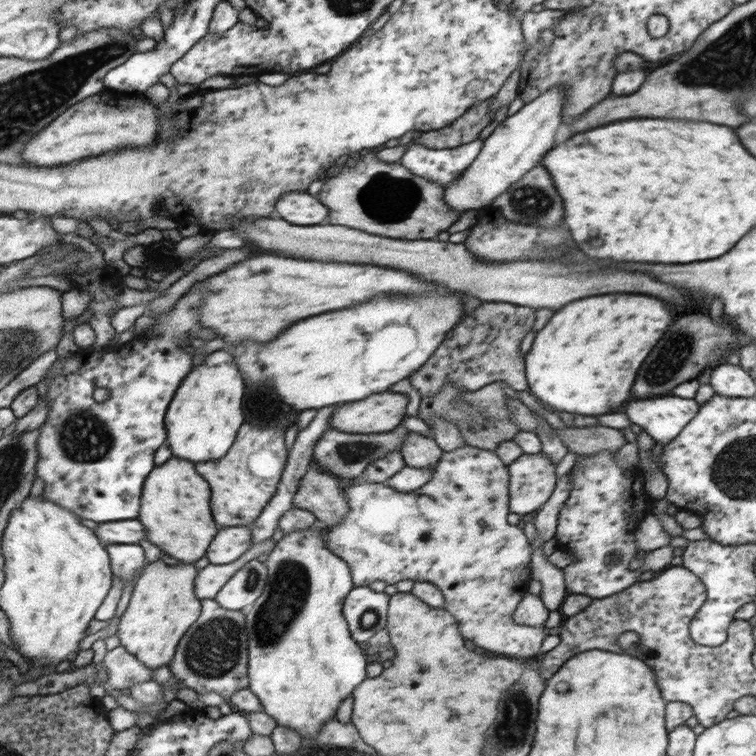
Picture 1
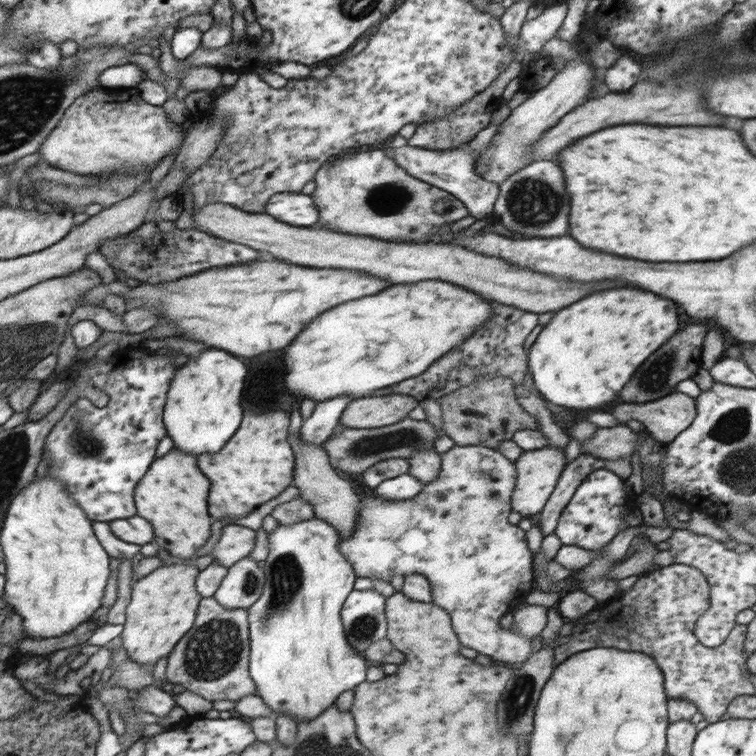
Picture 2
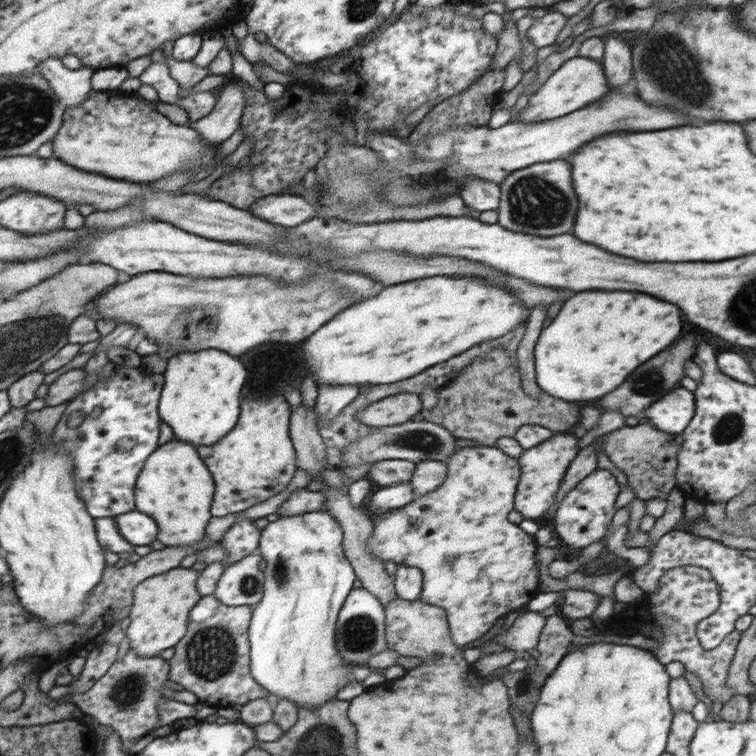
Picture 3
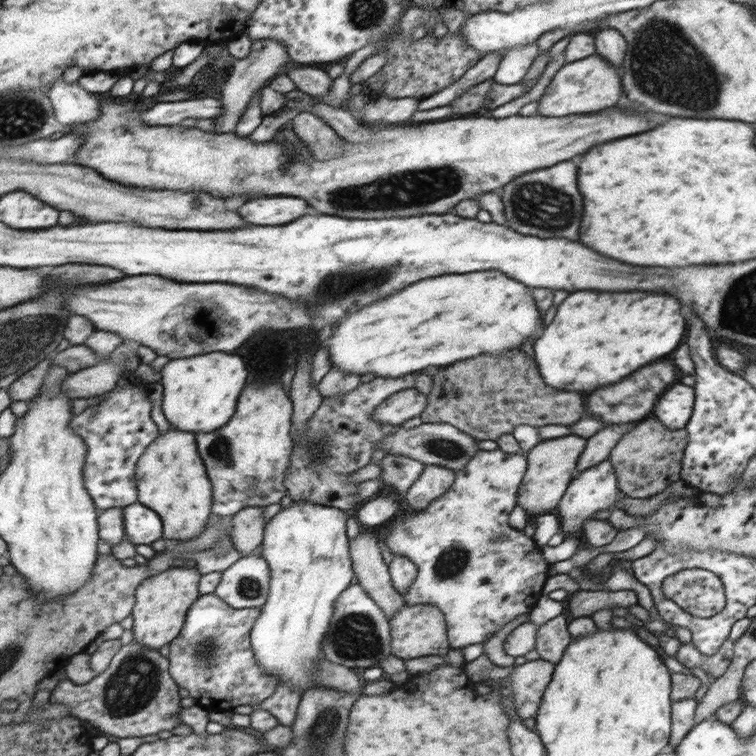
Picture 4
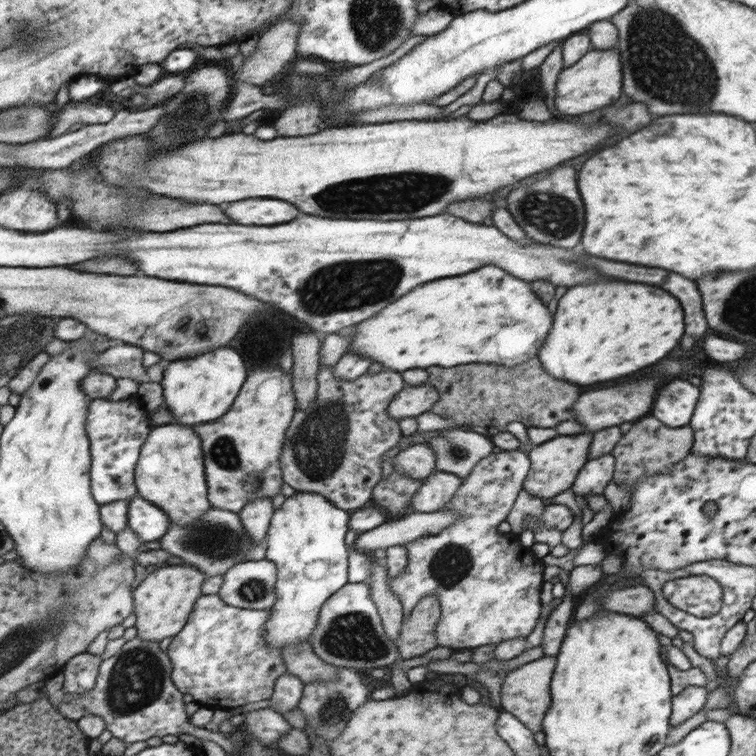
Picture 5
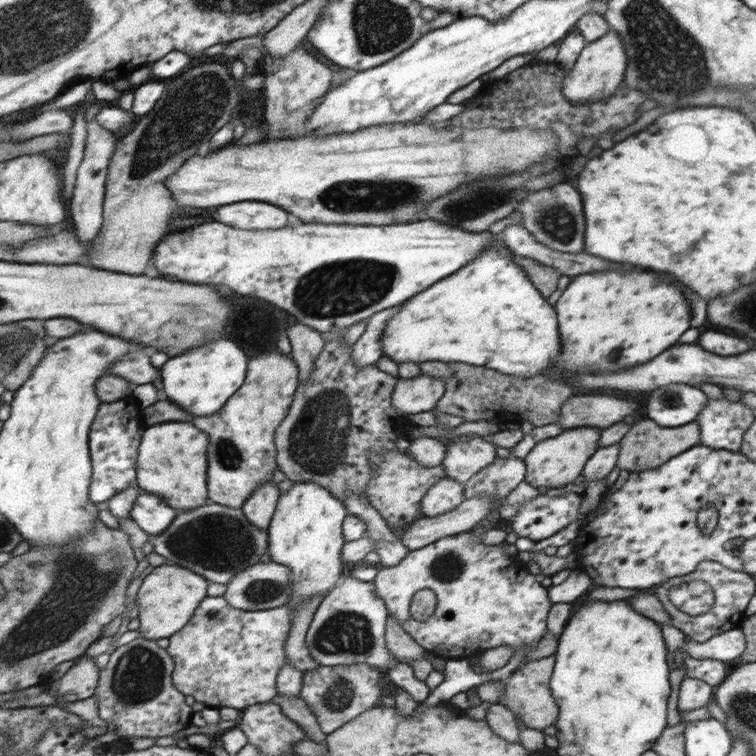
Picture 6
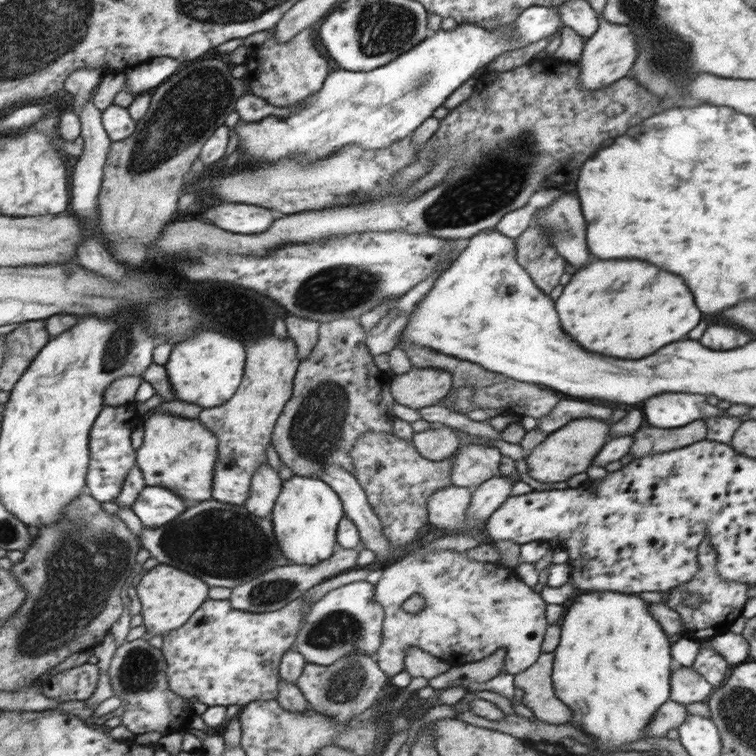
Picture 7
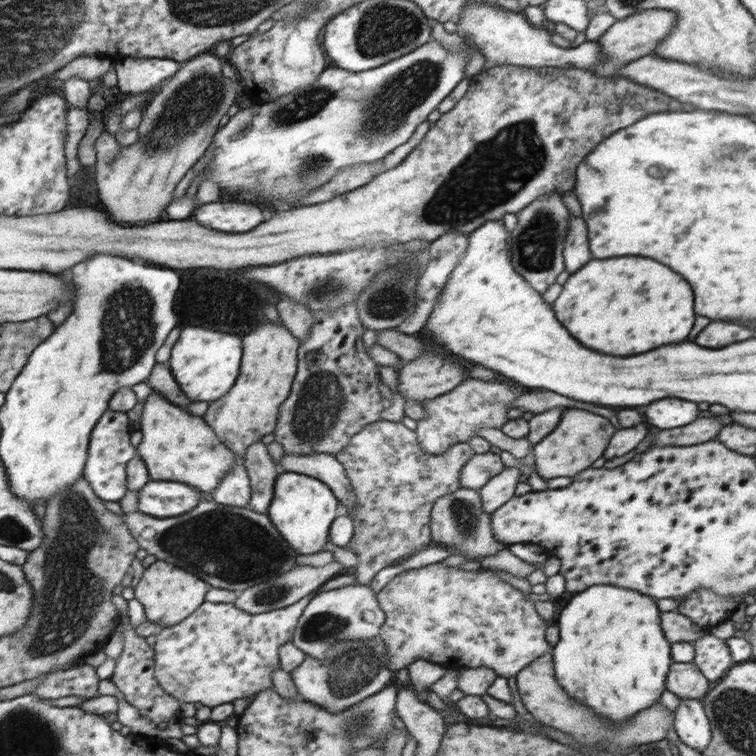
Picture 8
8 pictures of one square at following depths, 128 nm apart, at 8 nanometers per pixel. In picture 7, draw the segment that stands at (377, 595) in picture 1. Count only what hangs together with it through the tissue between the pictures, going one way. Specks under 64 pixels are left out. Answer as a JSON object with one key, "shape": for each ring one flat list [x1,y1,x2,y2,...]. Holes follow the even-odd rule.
{"shape":[[356,581,340,588,336,588,336,590,332,590,327,592,326,596,322,596,320,600,314,602,312,608,310,608,310,612,306,614,304,618,306,623,302,624,301,631,297,635,297,640,294,644,294,649,297,650,302,656,304,656,305,661,307,663,319,664,322,666,330,666,331,664,336,663,338,660,342,659,344,656,348,656,350,654,375,654,381,648,382,638,384,636,384,621,385,621,385,608,382,606,376,599,376,585,369,583,368,581]]}

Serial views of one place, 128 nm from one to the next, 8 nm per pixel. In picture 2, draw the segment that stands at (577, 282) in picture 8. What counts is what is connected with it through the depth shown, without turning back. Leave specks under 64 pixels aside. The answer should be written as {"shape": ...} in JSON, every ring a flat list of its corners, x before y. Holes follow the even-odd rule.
{"shape":[[632,288,598,292,554,314,527,354,527,372,545,400,576,410,598,410,618,398,632,372,678,326,678,312,672,300]]}

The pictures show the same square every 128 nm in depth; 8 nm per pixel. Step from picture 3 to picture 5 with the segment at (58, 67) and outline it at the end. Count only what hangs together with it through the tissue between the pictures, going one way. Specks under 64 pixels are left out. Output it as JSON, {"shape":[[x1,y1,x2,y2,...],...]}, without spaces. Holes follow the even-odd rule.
{"shape":[[72,100,60,113,60,120,53,126,48,138,58,138,70,133,70,128,78,122,84,125,106,124,115,114,116,111,110,107,103,108,94,103]]}

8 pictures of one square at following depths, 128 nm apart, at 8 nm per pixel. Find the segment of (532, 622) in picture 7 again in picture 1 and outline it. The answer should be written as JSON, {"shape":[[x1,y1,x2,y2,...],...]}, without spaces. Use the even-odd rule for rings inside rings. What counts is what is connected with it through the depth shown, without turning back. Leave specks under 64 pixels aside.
{"shape":[[470,445,464,448,452,450,452,452,444,452,440,462,435,466,433,478,418,491,414,492,398,492,385,483,376,483,362,480,360,476,355,477,350,484,346,484,346,498,350,504,350,510,338,524,325,527,324,536,326,536,326,545,352,569,353,582,355,586,368,586,371,582,382,580,388,584,396,584,401,580,428,581,434,583,442,591,445,600,445,609,458,616,458,620,462,620,462,636,466,636,468,640,472,640,474,644,478,644,480,648,490,650,492,654,506,655,510,658,528,660,535,656,541,655,540,646,544,642,545,636,548,636,548,628,543,626,526,626,519,625,518,622,512,620,512,614,516,611,516,606,521,604,520,598,526,590,528,584,528,576,530,576,530,542,524,534,524,530,516,525,510,526,506,522,508,516,508,468,505,462,497,455,495,451,476,448]]}

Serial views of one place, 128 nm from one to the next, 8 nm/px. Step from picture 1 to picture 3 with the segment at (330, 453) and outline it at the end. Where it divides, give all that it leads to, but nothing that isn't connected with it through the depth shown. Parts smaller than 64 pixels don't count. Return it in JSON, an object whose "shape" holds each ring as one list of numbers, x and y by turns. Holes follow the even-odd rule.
{"shape":[[410,420,410,423,370,429,370,434,346,445,346,450,342,449,342,460,350,467,388,459,409,460,414,464,428,459,446,463,450,455,458,451,459,447,455,444,455,439,454,434,444,426,429,421,413,422]]}

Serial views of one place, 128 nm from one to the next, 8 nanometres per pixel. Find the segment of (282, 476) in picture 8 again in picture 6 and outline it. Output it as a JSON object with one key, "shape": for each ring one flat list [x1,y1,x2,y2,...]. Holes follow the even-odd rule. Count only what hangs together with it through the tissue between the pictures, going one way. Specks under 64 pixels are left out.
{"shape":[[294,483,278,500,277,512,270,523,269,555,275,563,290,568,290,609,300,600,332,591,342,578,342,552,345,546,346,509,328,490,315,483]]}

